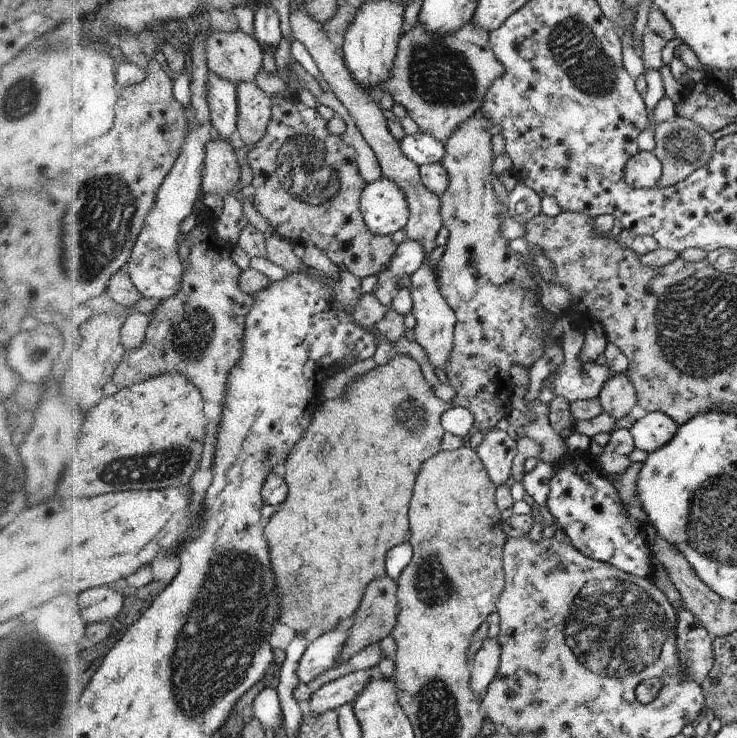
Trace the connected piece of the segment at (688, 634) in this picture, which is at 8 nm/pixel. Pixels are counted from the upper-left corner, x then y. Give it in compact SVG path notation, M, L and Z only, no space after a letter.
M686 607L678 610L677 645L687 675L701 683L712 670L713 637Z

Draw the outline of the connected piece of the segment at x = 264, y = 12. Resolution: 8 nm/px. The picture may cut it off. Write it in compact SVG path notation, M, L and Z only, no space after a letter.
M262 6L256 13L254 36L261 42L263 49L274 50L282 42L282 20L276 8Z

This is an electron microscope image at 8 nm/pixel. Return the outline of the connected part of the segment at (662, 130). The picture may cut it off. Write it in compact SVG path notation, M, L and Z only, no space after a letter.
M678 116L673 118L673 122L656 125L655 142L656 146L651 153L661 162L663 168L657 182L657 186L662 188L674 186L697 168L704 166L710 160L715 145L714 138L700 124Z

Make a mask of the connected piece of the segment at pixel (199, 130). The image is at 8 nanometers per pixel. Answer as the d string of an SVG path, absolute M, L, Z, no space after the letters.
M200 33L194 42L192 52L193 69L190 71L192 90L192 108L187 109L191 122L191 134L184 145L182 156L177 161L175 169L164 181L163 188L159 190L157 203L150 216L143 233L140 235L136 248L129 262L129 272L136 286L148 299L166 299L175 297L182 289L185 280L186 268L180 258L182 242L186 235L182 232L182 224L190 214L197 212L197 203L202 191L207 169L207 144L215 135L212 118L212 107L209 101L211 68L207 55L207 40L211 33Z

